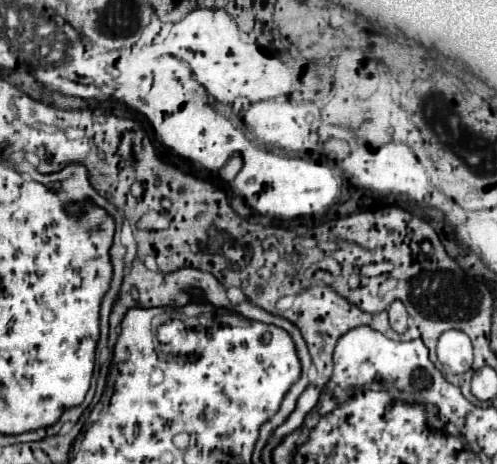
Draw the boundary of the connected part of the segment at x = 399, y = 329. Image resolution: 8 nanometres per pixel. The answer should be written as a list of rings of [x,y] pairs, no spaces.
[[[395,300],[393,304],[391,304],[391,308],[389,308],[389,322],[391,322],[391,328],[397,332],[397,334],[403,334],[405,330],[407,330],[407,310],[405,310],[405,306],[399,302],[399,300]]]

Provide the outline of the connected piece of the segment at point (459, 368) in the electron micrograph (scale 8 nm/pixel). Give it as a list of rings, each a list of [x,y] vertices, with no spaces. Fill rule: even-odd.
[[[447,330],[437,340],[437,358],[455,374],[465,374],[473,364],[473,346],[461,330]]]

